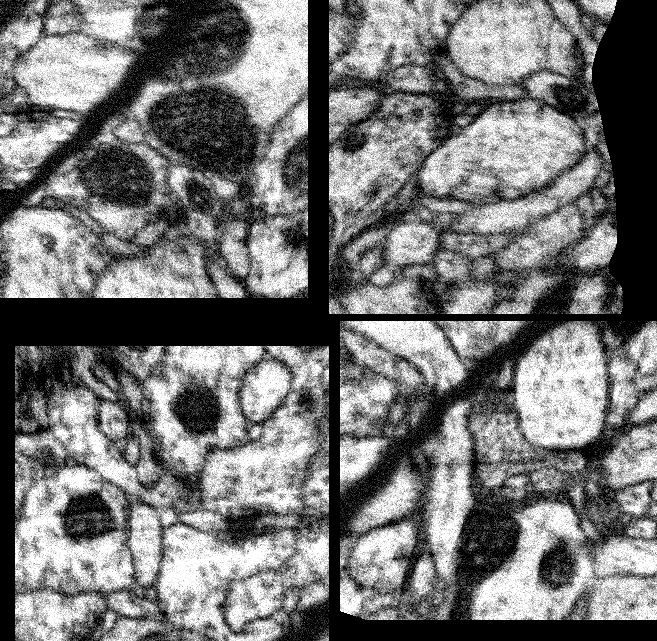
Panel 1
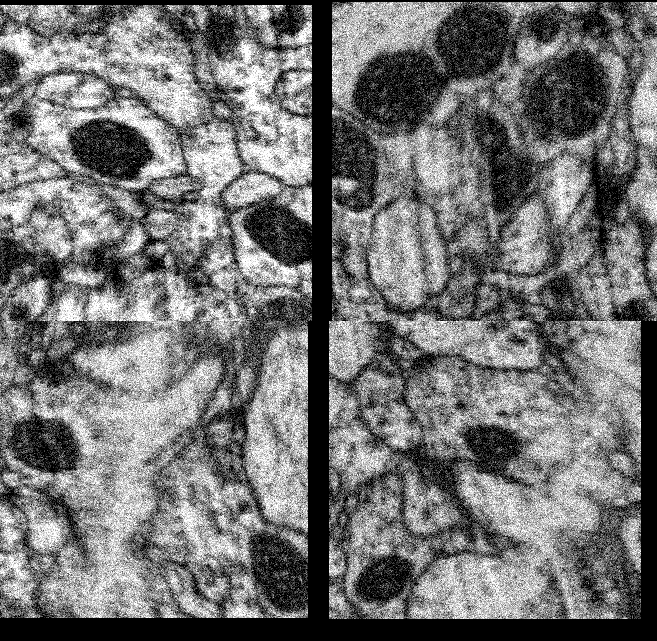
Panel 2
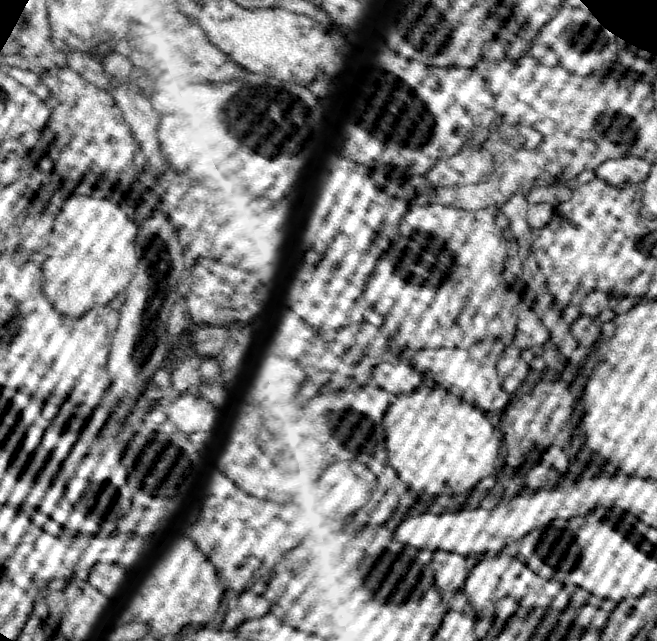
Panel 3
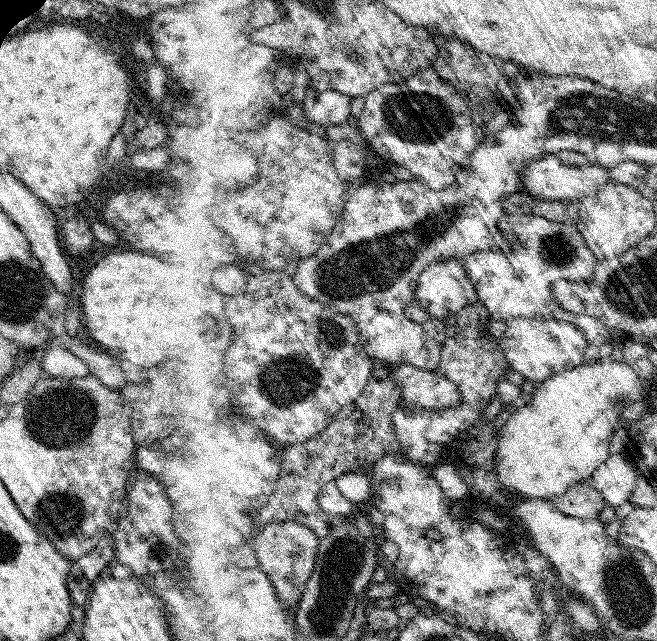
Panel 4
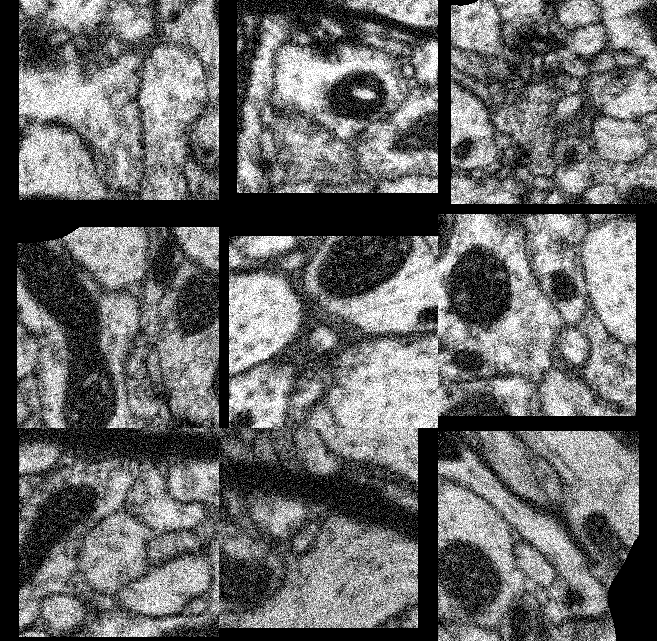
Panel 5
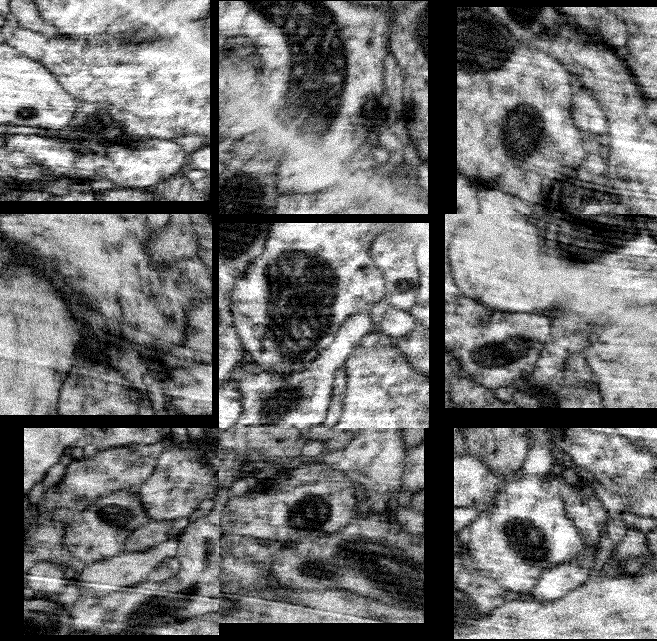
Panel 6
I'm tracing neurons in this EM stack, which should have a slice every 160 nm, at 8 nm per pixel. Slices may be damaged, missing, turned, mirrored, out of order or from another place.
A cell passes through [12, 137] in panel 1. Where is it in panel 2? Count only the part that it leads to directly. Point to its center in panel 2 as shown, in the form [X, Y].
[524, 247]

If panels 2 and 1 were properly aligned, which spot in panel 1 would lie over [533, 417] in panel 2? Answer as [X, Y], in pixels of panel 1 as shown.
[359, 185]

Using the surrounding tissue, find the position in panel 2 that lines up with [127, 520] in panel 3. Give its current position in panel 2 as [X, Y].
[574, 23]

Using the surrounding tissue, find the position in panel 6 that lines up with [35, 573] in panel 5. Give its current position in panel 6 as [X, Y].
[30, 552]

